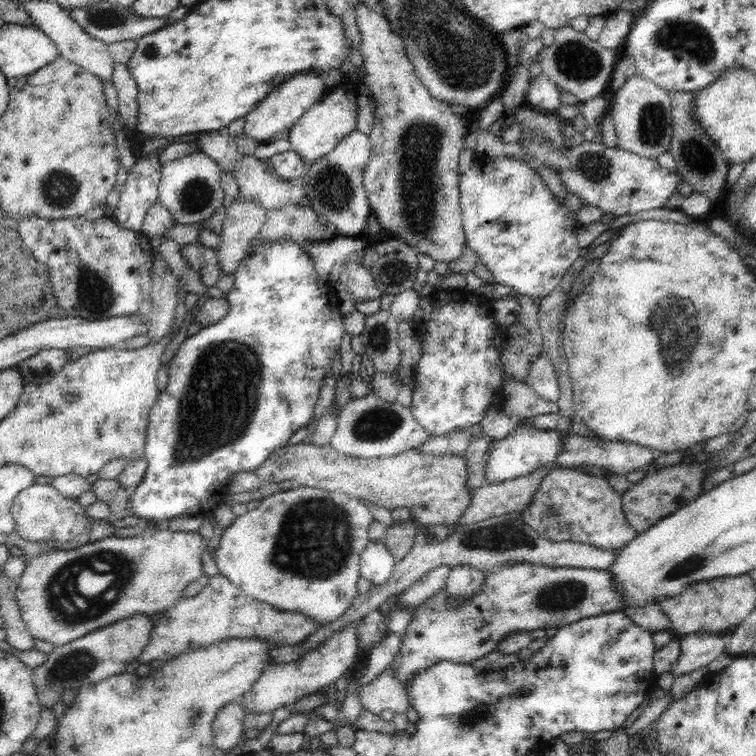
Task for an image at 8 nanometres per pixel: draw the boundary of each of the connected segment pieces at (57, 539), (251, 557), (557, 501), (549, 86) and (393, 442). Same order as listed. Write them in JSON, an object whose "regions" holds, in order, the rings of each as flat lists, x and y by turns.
{"regions":[[[32,483,32,486,19,492,11,506,12,517,16,521,16,533,32,542,48,542,52,548,70,551,86,543,93,543,106,537,138,537,138,529,134,527,114,527,106,520,91,520,85,515,86,509,77,499,64,498,51,484]],[[295,486,262,498,255,509,236,517,229,527,217,534,216,552,212,558,218,574,244,594,281,611,304,613,319,626,324,626,336,622,359,595,360,557,370,541,368,529,373,521,368,507,356,497,321,488]],[[578,467,550,469,520,519,552,542,577,542,610,551,618,551,638,533,626,519,622,495,612,489,608,478,588,474]],[[538,75,538,78,530,80,525,99,526,104,543,114,556,115,558,108,562,104,560,101,560,90,545,75]],[[372,391,362,398,350,399,339,410,338,426,329,442,335,451,356,458,384,458,396,456,407,450,418,448,430,437,428,431,413,417,408,407,397,401,388,402,378,398]]]}

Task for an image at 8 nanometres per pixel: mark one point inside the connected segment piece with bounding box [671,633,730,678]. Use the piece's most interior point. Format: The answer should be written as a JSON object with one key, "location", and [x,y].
{"location":[698,650]}

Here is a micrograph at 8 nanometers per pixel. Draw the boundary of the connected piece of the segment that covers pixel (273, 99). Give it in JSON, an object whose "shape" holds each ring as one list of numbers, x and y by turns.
{"shape":[[309,71,287,78,246,116,244,135,248,139,263,143,283,131,288,131,312,107,312,104,315,104,325,94,324,75,326,73,320,73,320,71]]}

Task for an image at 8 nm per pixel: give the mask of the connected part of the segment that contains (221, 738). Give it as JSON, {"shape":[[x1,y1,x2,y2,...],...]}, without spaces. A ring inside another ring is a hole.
{"shape":[[230,702,218,710,212,722,213,743,218,750,231,750,240,742,245,714,247,712,238,702]]}

